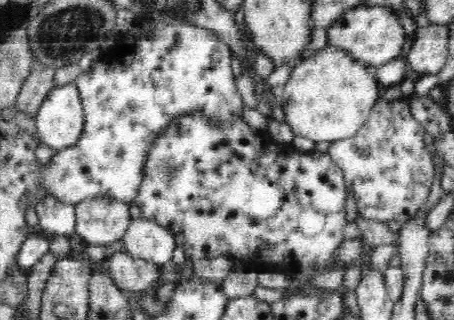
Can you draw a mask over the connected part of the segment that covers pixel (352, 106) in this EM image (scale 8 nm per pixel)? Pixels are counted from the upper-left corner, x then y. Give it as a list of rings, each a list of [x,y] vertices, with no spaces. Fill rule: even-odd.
[[[326,46],[296,64],[290,78],[282,86],[282,98],[278,105],[282,107],[285,122],[294,135],[304,136],[314,143],[338,143],[340,140],[350,139],[369,120],[372,108],[378,100],[380,87],[374,68],[356,61],[355,57],[342,48]]]

